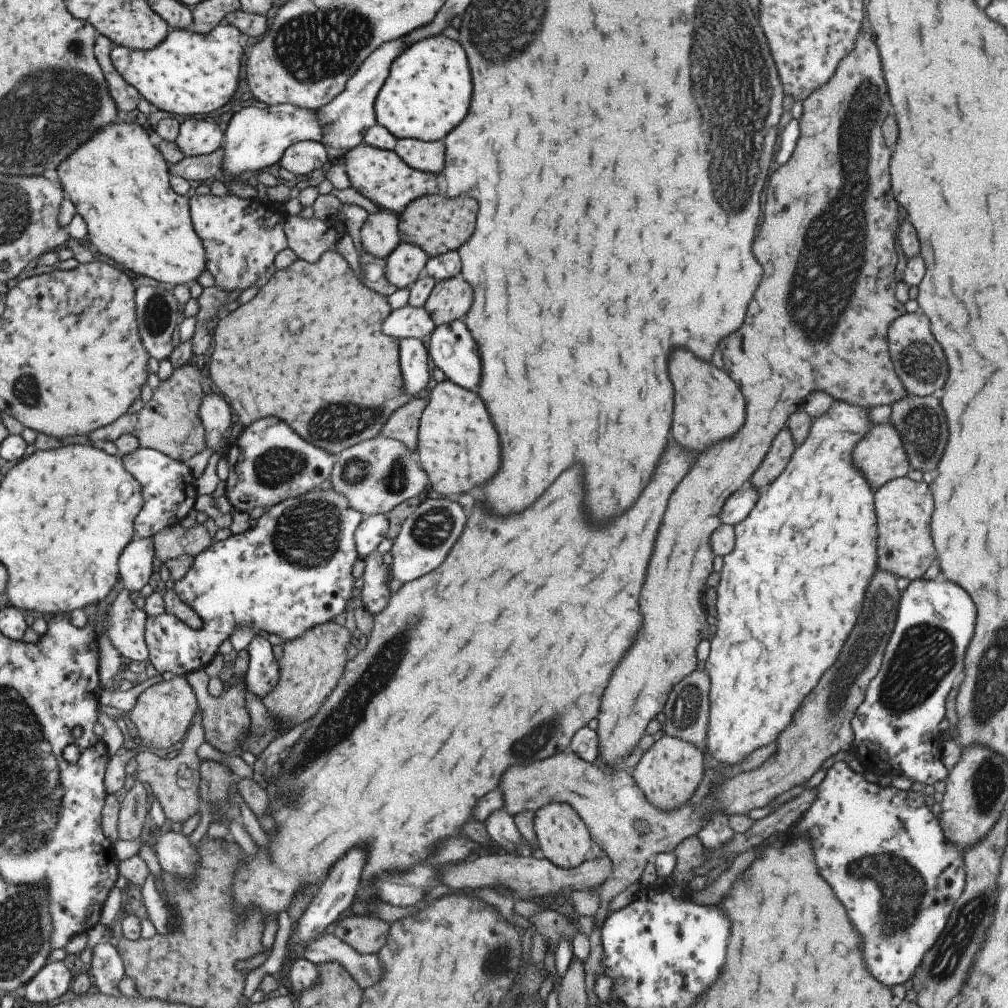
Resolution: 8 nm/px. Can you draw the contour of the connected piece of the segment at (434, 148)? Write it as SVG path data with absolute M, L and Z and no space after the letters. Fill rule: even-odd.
M397 139L396 154L414 170L438 175L444 168L444 141Z

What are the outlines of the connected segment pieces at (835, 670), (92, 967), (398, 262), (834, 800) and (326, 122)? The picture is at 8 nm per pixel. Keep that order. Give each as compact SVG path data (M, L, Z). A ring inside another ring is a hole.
M877 568L865 592L866 598L856 626L848 635L836 664L824 672L818 686L804 698L802 706L798 706L792 726L778 734L778 750L760 768L723 782L716 809L722 809L730 816L746 814L752 808L762 808L782 792L812 778L812 774L824 764L824 760L828 760L828 756L852 748L855 736L850 728L850 720L854 718L860 703L864 702L870 681L880 670L887 642L897 619L901 596L896 588L897 580L893 574ZM802 712L806 716L802 716Z
M97 944L93 948L92 962L85 969L90 976L94 989L103 994L120 996L118 982L124 978L124 964L118 949L112 944Z
M400 242L385 260L385 275L388 282L397 288L410 288L424 273L430 257L419 246Z
M836 762L828 770L826 778L820 784L820 792L818 792L820 800L816 800L812 804L812 808L806 812L806 816L792 828L792 830L798 830L798 832L806 830L806 834L812 838L816 864L818 864L818 868L822 868L824 880L830 880L828 884L832 886L834 894L846 906L846 910L848 910L854 926L864 936L864 958L868 962L870 972L887 987L894 986L894 984L904 984L913 978L916 969L920 966L920 962L922 962L922 958L924 958L924 954L936 944L938 934L942 934L942 930L946 926L946 920L948 920L948 916L950 916L950 912L954 908L954 902L960 898L960 894L964 890L965 862L963 859L963 850L957 849L945 837L939 818L934 816L932 811L930 811L930 807L924 801L925 797L922 792L914 793L911 789L903 791L892 787L890 784L887 784L887 787L882 787L882 781L870 783L862 773L854 771L846 762Z
M400 37L381 44L364 60L356 74L348 79L345 89L332 102L317 110L317 119L323 126L323 140L320 142L328 146L330 150L351 149L363 143L366 131L377 123L374 101L390 74L392 63L412 45L408 37Z

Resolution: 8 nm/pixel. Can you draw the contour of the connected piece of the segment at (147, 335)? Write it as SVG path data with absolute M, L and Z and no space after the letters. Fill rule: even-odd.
M140 286L135 294L140 338L156 360L169 360L178 328L178 302L173 291L158 286Z

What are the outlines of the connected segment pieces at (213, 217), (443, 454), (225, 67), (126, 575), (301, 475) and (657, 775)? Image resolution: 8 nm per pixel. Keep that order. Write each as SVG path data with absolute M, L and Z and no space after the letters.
M191 194L189 213L192 226L202 241L205 268L214 277L214 287L227 293L243 292L251 286L262 288L276 272L276 255L289 247L284 230L287 214L283 215L270 200L242 199L233 194Z
M452 381L432 384L428 404L423 410L417 436L419 463L426 471L432 488L449 498L470 492L494 478L500 468L500 438L490 420L484 402Z
M226 23L216 25L206 34L200 34L190 29L171 29L168 36L158 46L147 51L115 45L111 52L111 59L120 76L156 108L166 110L176 116L210 114L230 102L230 98L234 96L234 92L238 88L243 64L240 35L241 32L238 28Z
M152 537L133 539L120 554L120 558L118 558L118 579L121 578L124 588L129 590L130 594L138 593L146 584L154 583L152 579L154 555Z
M262 418L244 428L236 442L229 445L225 458L229 477L223 499L230 509L247 513L320 488L330 478L335 463L334 455L306 442L278 418Z
M665 734L644 753L631 775L652 806L670 812L681 809L691 800L704 771L705 756L701 750L692 743Z

